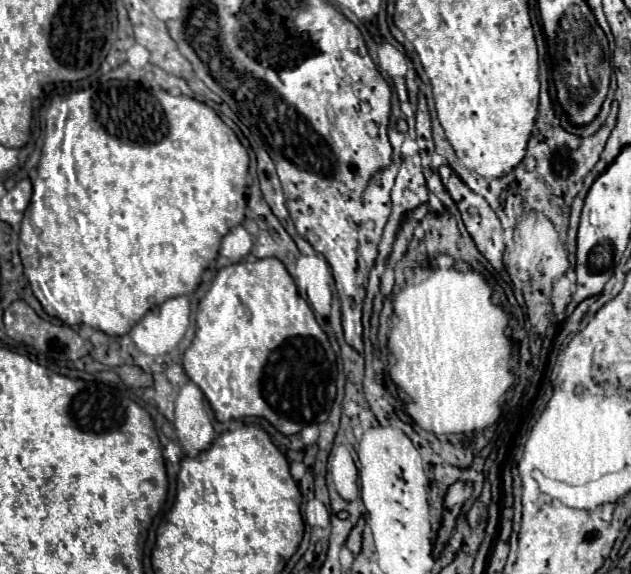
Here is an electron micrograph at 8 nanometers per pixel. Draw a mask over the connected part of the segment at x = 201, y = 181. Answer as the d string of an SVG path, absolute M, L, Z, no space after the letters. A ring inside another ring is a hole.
M108 81L92 89L54 97L46 111L46 141L38 165L38 179L34 181L32 201L26 209L18 243L24 275L28 277L36 299L42 303L48 315L62 319L66 325L86 323L108 335L126 335L148 309L164 303L166 299L190 295L198 287L202 273L218 257L222 237L245 219L247 175L248 153L236 133L228 125L224 125L224 121L212 111L212 107L192 97L170 95L162 89L144 89L142 85L132 81ZM40 255L50 255L44 265L40 263Z

